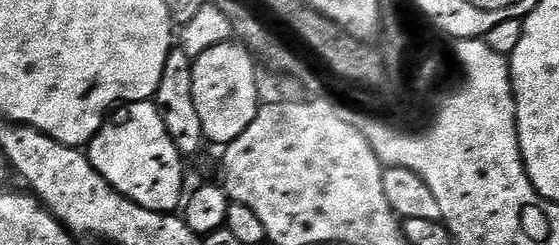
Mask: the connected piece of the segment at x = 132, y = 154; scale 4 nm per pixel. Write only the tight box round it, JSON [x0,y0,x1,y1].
[88,100,184,214]

